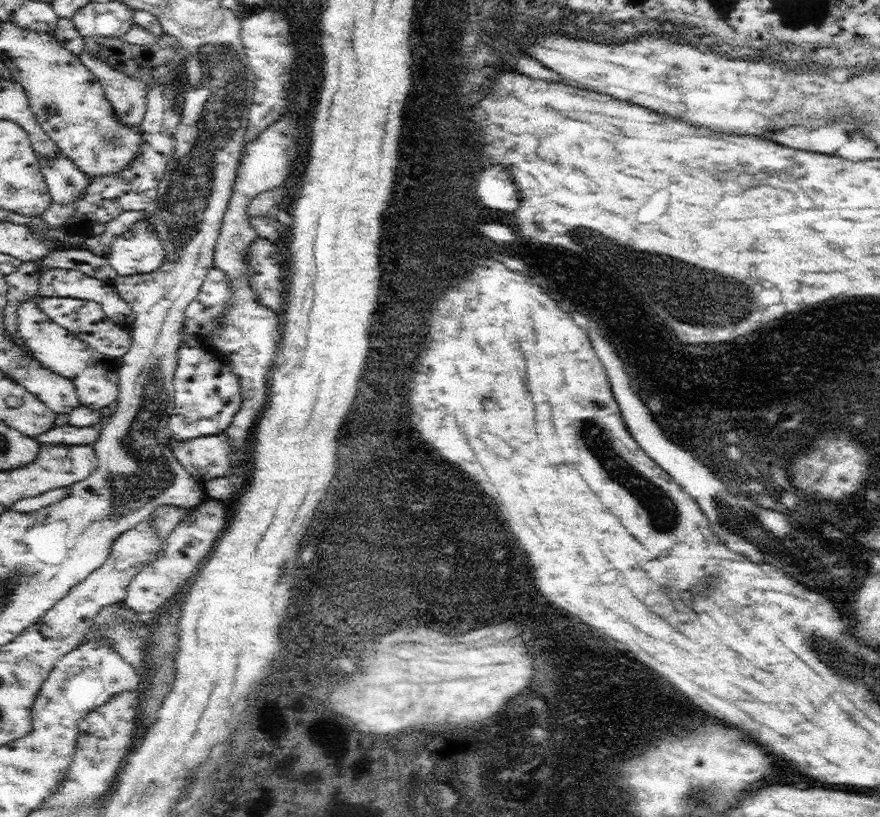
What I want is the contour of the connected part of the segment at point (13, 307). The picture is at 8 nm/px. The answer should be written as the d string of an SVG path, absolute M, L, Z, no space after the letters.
M37 260L37 262L23 264L17 272L7 276L9 278L9 306L5 308L5 322L9 326L9 332L13 332L13 336L17 336L17 340L25 346L27 346L27 340L19 332L19 308L31 300L39 300L39 302L43 300L39 292L41 292L41 280L45 272L47 268L43 268L41 260Z

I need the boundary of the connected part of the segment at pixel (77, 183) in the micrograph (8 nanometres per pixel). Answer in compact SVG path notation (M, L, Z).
M61 150L53 162L41 162L41 172L51 188L53 204L73 204L89 192L91 178L81 172L75 162Z

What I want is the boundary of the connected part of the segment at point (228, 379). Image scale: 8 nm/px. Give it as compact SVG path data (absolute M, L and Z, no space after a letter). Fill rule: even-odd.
M181 330L181 338L185 340L179 348L179 364L175 370L173 386L175 386L175 408L169 416L169 432L173 442L197 440L203 436L223 434L237 410L241 408L239 396L239 378L225 366L215 354L207 352L203 346L193 344L187 330Z

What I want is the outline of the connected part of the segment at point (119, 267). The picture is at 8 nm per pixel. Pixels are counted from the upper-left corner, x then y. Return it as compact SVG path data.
M145 218L131 232L115 240L107 258L121 276L153 274L165 260L165 246L153 224Z

